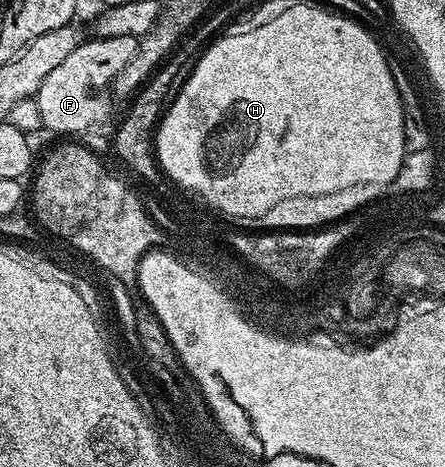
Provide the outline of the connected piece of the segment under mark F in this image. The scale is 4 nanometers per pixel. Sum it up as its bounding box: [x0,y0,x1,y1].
[37,36,140,136]

